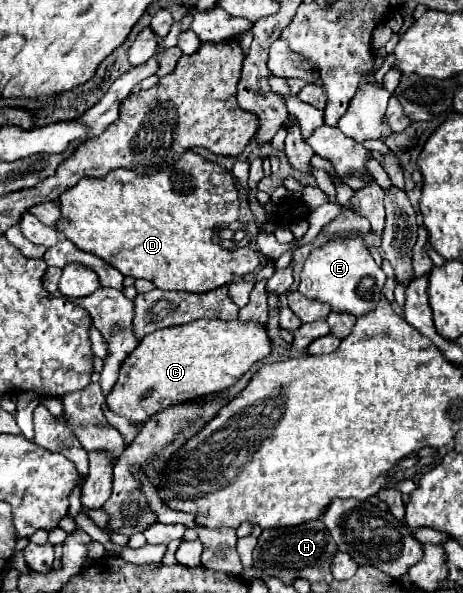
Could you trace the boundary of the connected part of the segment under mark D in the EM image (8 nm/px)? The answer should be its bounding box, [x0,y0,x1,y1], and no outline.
[58,151,260,293]

